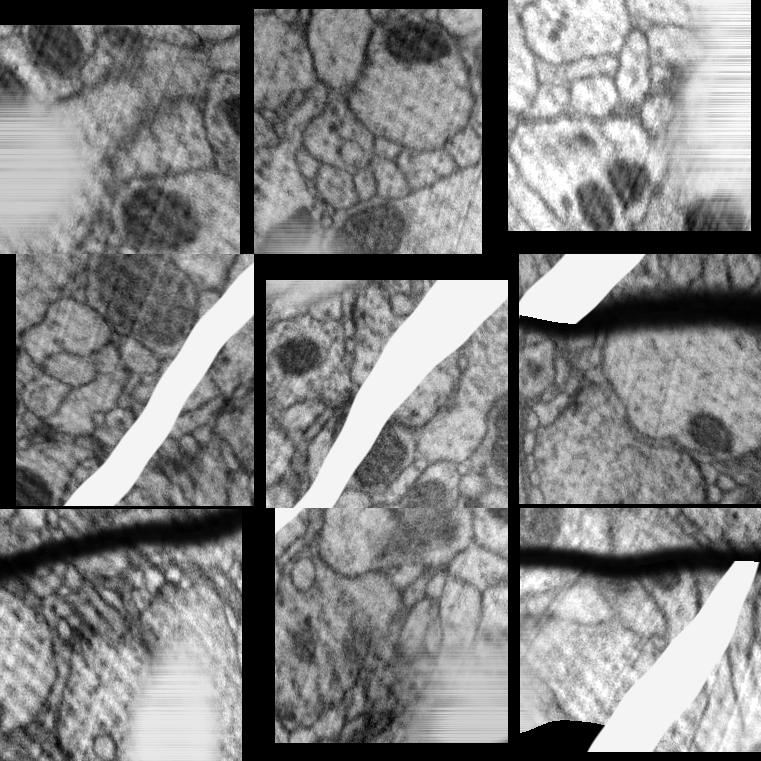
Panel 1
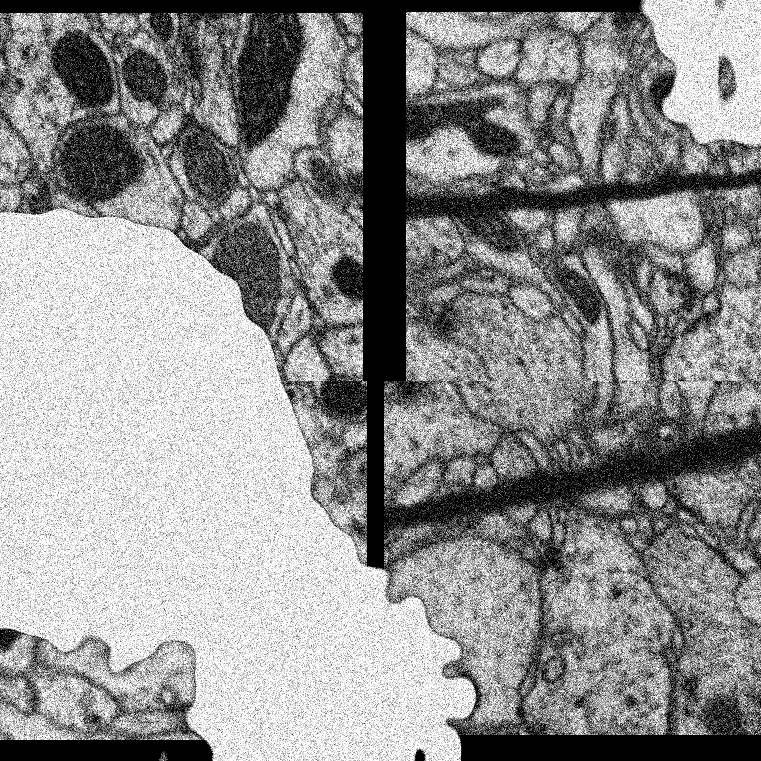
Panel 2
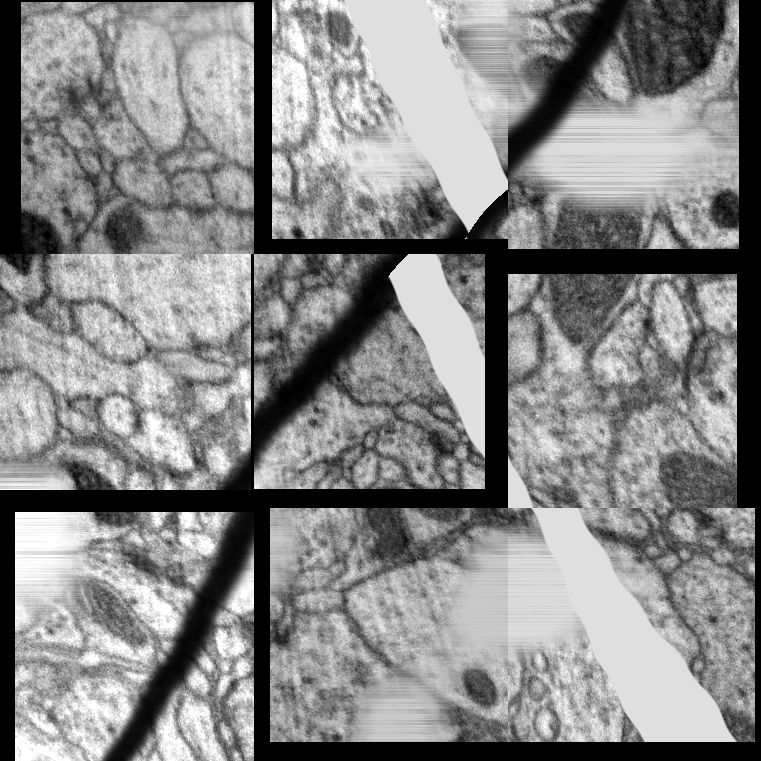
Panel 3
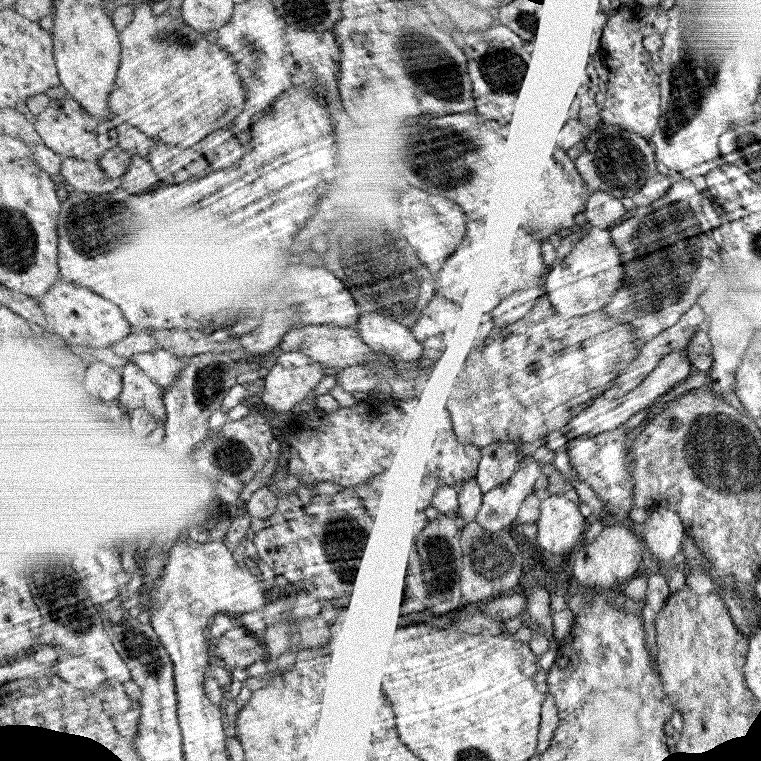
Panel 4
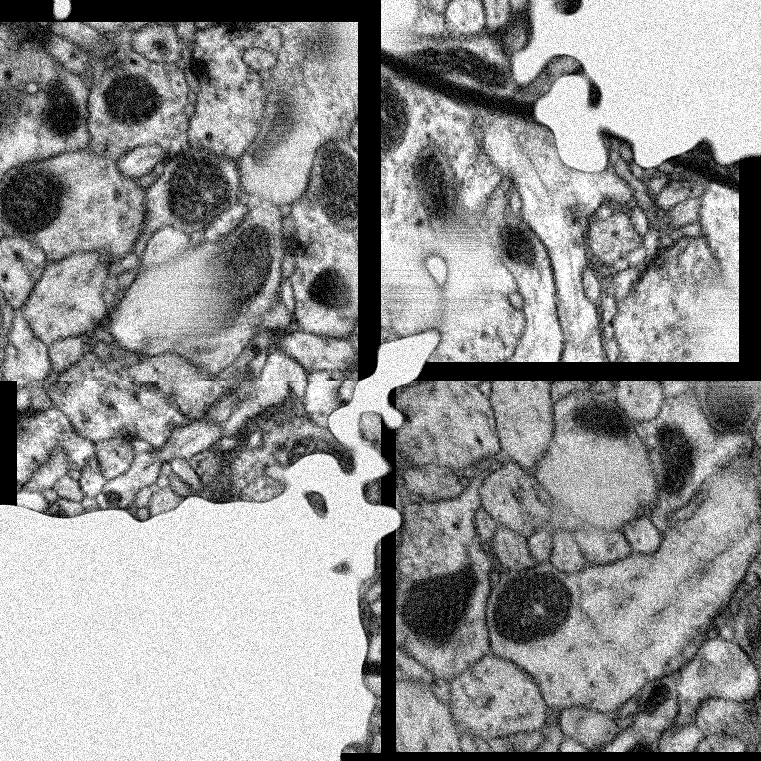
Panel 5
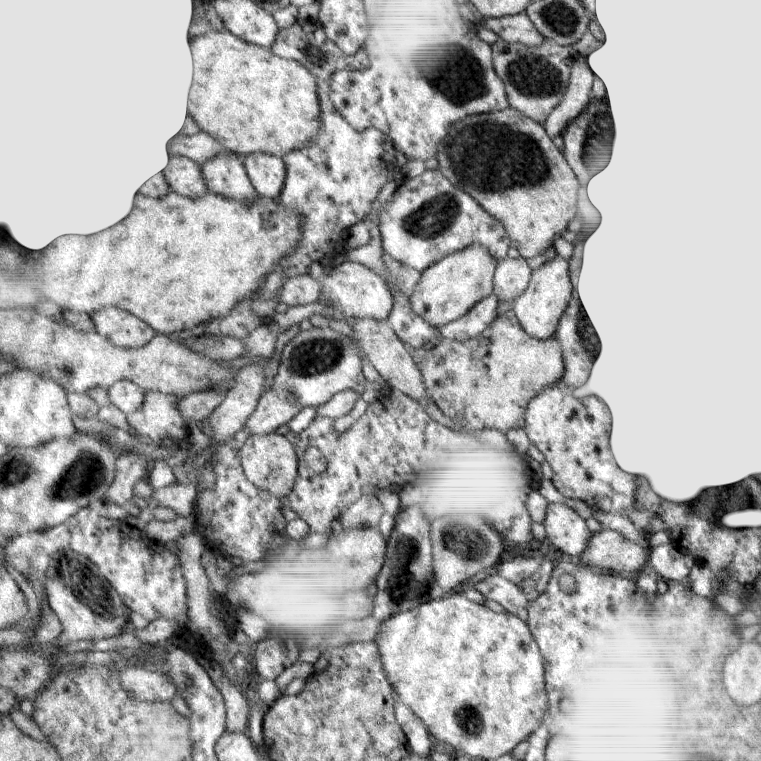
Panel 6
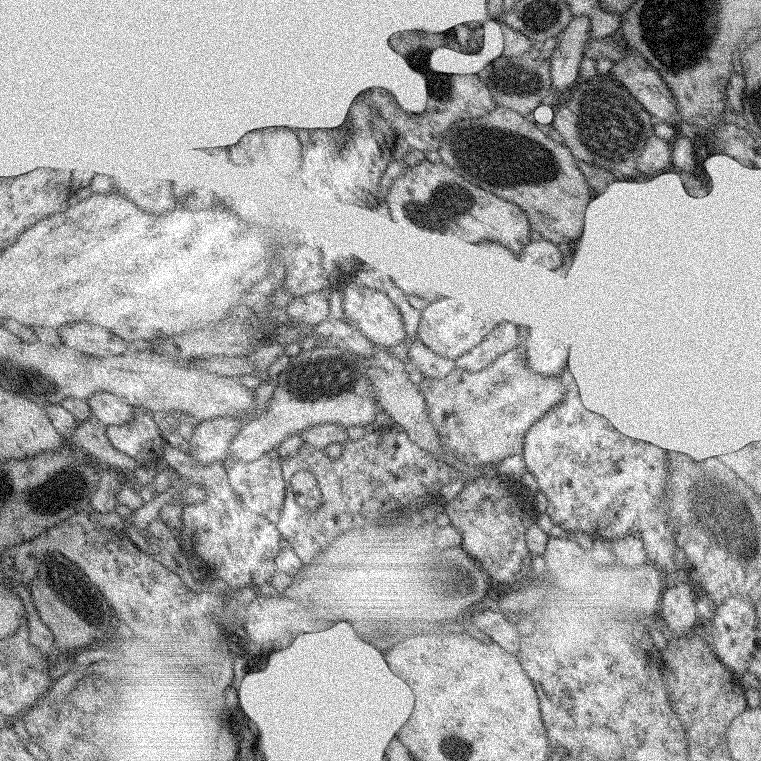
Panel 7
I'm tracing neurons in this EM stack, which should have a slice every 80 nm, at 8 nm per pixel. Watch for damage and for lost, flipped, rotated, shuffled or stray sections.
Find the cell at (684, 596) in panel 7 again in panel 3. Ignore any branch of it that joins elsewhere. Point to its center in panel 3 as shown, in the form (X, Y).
(683, 526)

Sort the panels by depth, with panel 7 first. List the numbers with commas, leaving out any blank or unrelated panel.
7, 6, 3, 2, 4, 5, 1

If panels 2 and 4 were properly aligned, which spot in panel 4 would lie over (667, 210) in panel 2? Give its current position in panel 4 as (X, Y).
(246, 583)

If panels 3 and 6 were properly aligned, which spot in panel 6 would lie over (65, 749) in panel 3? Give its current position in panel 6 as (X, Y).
(41, 746)

